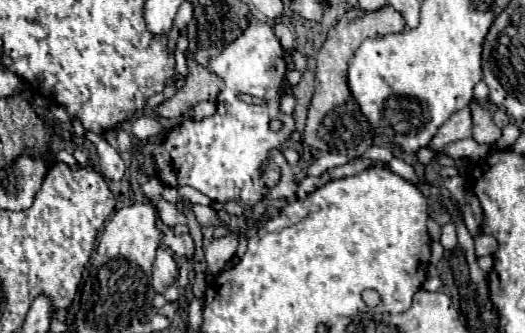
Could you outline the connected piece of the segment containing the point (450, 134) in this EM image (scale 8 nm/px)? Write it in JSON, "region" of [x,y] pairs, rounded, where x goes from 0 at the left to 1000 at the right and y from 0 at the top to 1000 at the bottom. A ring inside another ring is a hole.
{"region":[[[867,336],[836,390],[832,402],[825,408],[817,444],[832,462],[844,456],[844,444],[855,432],[855,426],[867,426],[867,420],[878,420],[878,414],[893,414],[897,408],[897,348],[878,348],[878,336]]]}

